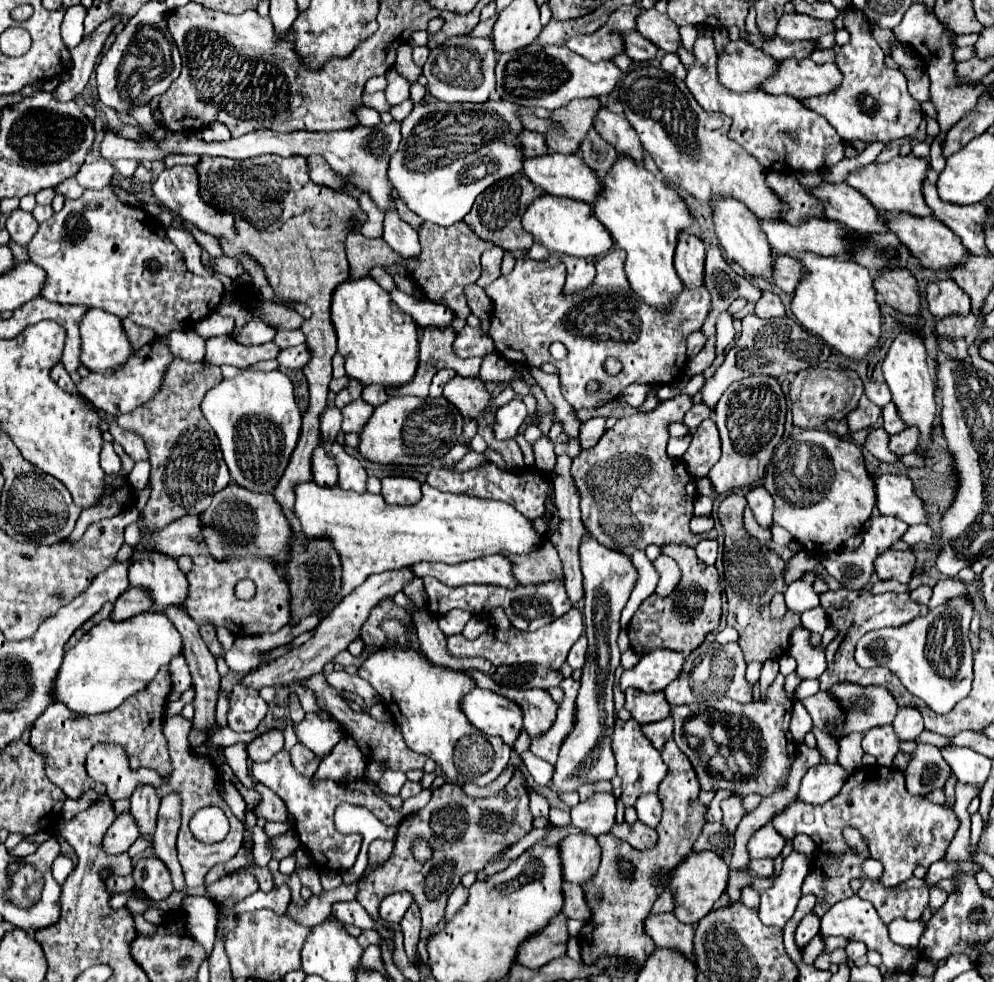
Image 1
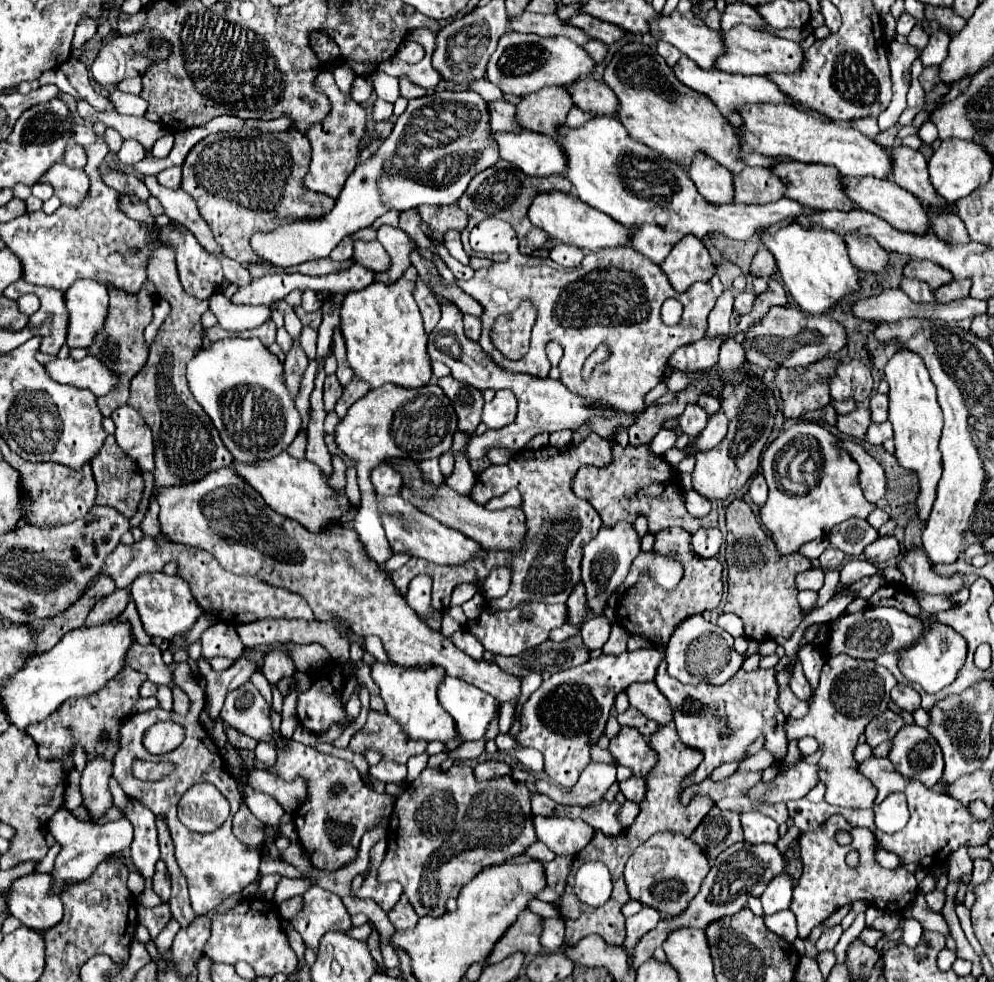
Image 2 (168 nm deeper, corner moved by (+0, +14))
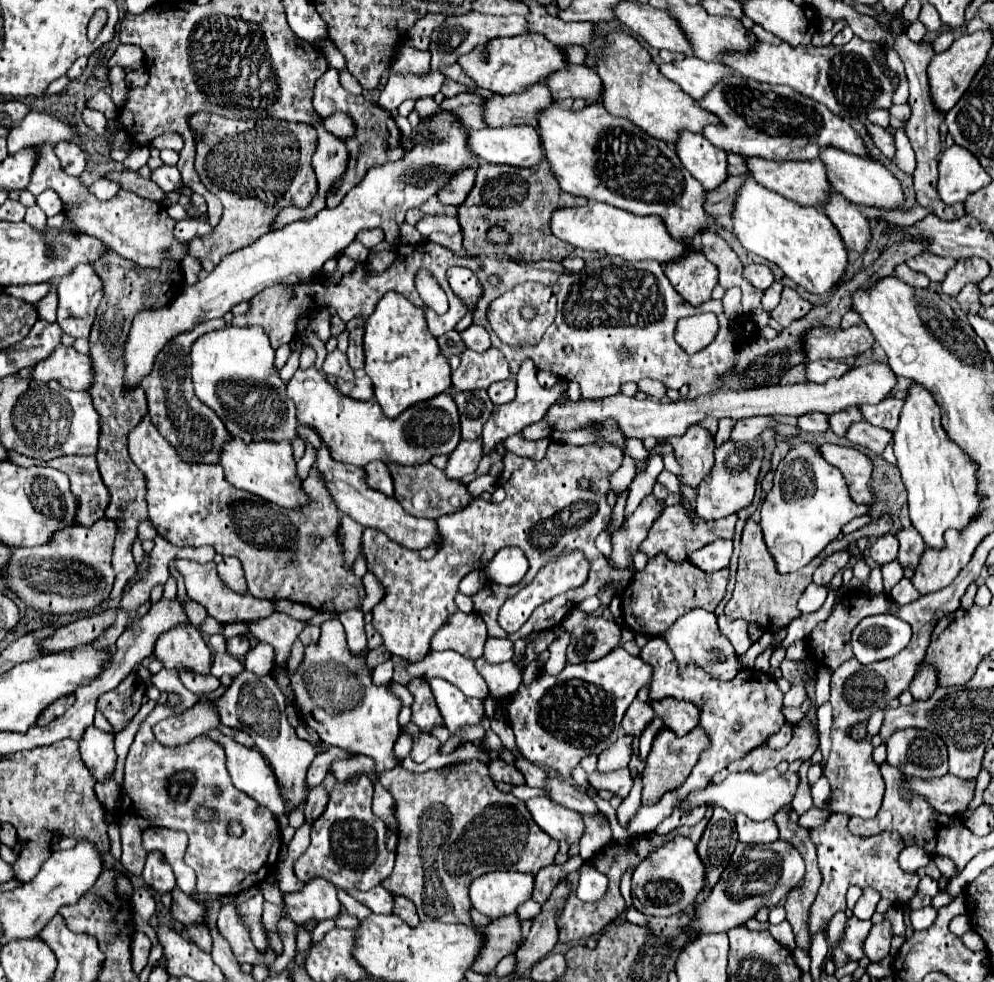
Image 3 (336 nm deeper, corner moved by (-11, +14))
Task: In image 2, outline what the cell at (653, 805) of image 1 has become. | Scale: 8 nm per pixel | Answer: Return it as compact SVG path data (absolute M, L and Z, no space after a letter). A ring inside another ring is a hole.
M628 778L624 782L620 782L620 792L626 796L626 800L640 804L642 798L646 796L646 780L644 778Z

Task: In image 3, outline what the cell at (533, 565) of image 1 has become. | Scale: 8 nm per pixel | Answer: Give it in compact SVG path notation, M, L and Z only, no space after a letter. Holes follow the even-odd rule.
M423 462L423 464L417 464L417 466L387 464L387 468L389 468L389 472L393 476L393 484L395 484L395 500L413 516L437 520L439 516L451 514L451 512L461 510L463 506L469 504L467 488L461 482L453 482L453 480L445 478L445 472L435 468L431 462ZM423 488L425 488L425 506L413 506L413 496Z

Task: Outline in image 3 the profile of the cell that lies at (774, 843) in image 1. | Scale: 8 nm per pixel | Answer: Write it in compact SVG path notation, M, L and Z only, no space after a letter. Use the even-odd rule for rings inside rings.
M741 814L735 816L735 826L739 834L739 842L745 844L769 844L779 838L777 826L773 820L763 820L763 822L753 822Z

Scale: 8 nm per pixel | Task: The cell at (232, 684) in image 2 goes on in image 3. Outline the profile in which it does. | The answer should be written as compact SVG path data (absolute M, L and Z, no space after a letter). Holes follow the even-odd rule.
M201 700L189 710L157 722L153 734L163 746L181 746L217 726L217 714L213 714L211 700Z

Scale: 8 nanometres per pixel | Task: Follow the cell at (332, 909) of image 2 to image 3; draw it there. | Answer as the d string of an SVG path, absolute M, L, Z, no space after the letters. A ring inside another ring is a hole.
M313 878L297 892L283 894L285 912L293 922L327 920L337 918L341 904L337 900L337 888L325 878Z

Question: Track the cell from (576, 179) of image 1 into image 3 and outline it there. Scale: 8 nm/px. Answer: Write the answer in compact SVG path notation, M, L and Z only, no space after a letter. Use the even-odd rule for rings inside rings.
M501 126L469 132L467 144L477 160L509 166L535 166L543 162L537 130L531 126Z

